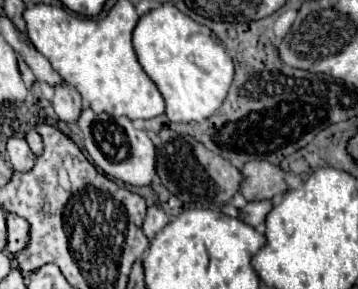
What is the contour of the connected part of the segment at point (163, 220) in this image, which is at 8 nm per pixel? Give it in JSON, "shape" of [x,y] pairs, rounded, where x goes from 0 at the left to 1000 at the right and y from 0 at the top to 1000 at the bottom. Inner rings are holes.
{"shape":[[[419,716],[419,723],[413,723],[413,744],[408,744],[408,758],[402,758],[402,813],[408,813],[413,827],[425,827],[441,799],[453,799],[453,792],[464,785],[469,765],[475,765],[469,744],[464,744],[447,716]]]}

